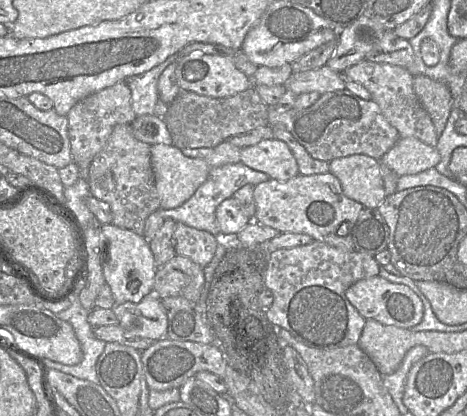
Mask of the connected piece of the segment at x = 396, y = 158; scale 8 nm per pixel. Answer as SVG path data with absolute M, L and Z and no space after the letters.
M414 137L400 138L379 160L398 176L414 175L435 167L441 160L436 147Z

